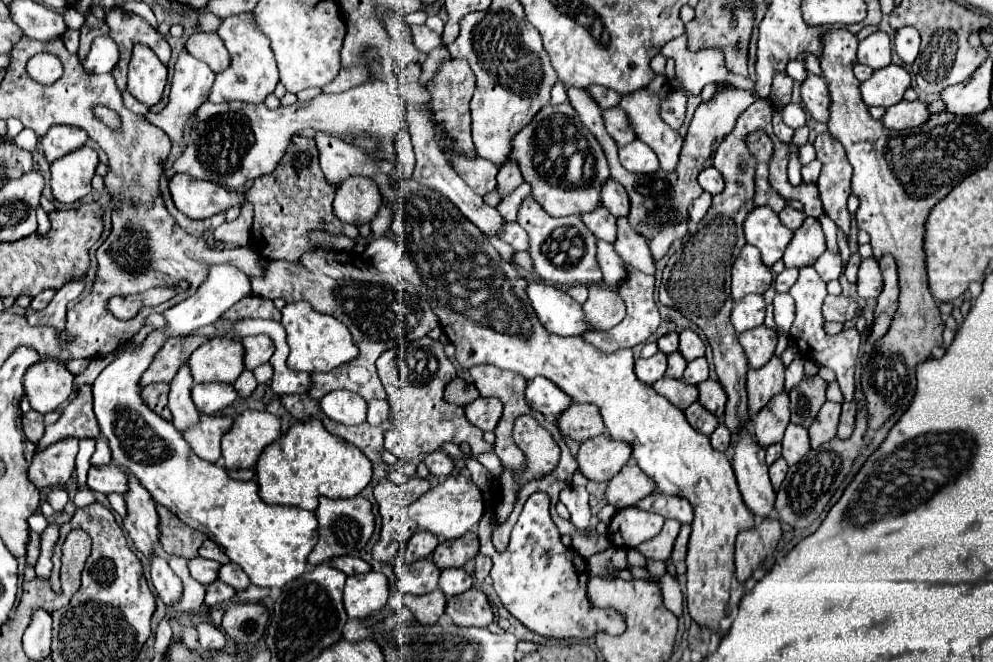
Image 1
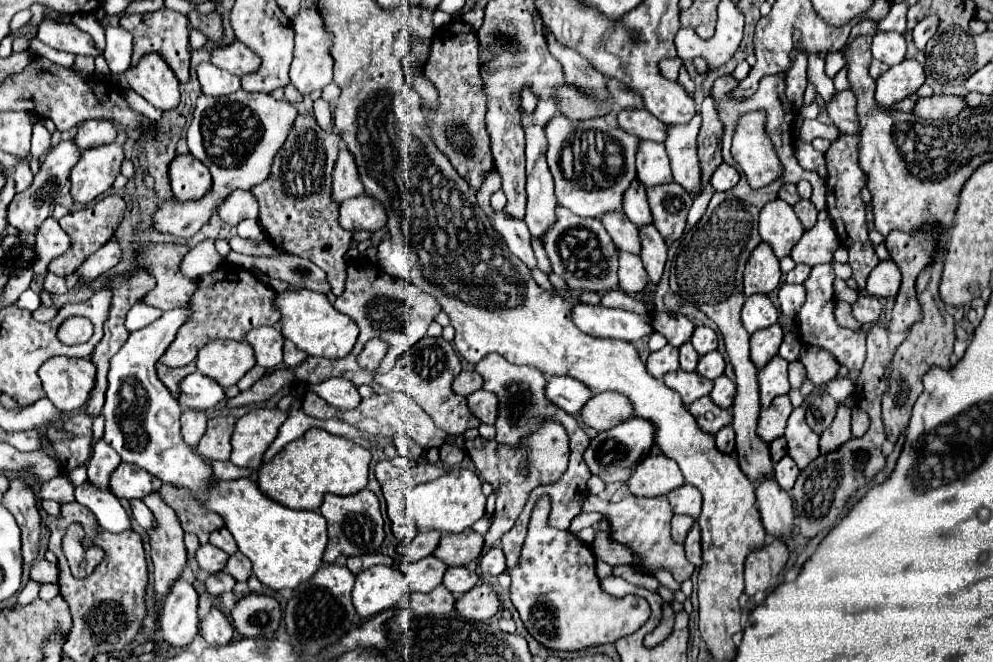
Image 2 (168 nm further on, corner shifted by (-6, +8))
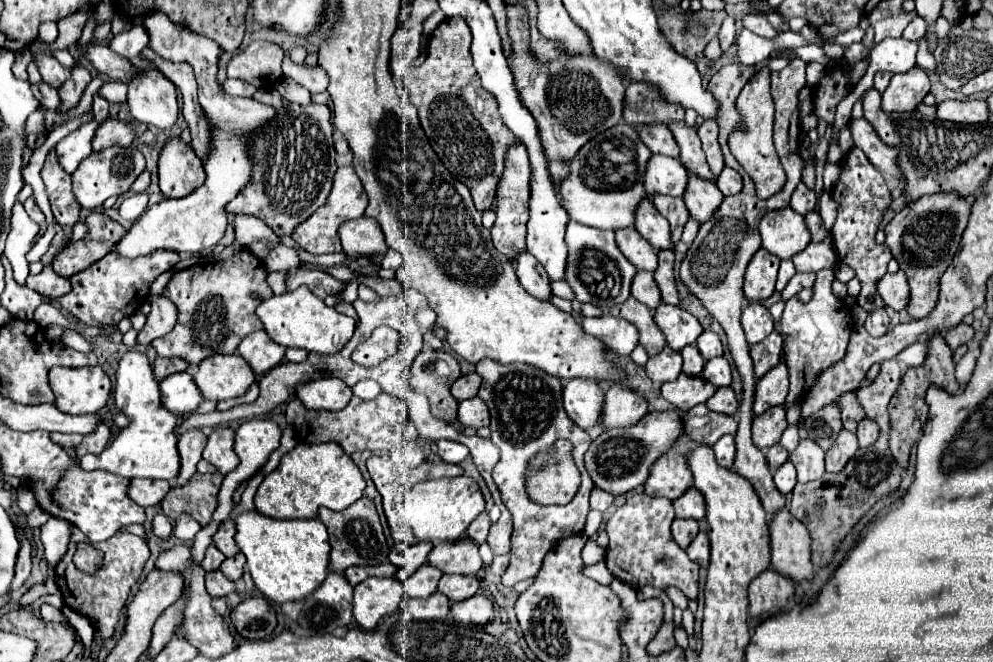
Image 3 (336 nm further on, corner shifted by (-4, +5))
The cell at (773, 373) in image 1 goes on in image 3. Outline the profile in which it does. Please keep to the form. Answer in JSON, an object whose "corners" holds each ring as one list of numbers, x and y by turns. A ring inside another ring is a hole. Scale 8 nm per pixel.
{"corners":[[779,362,773,370,769,370,761,380,755,384,755,402,753,412,759,416,767,408,781,406,789,392,789,372,785,362]]}

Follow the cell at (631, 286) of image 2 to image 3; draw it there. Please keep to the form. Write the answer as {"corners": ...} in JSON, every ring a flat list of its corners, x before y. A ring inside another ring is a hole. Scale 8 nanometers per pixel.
{"corners":[[639,272,635,276,635,282,631,284,631,296,639,302,643,302,649,310,657,310,661,304,661,292,659,286,655,284,655,278,651,272]]}

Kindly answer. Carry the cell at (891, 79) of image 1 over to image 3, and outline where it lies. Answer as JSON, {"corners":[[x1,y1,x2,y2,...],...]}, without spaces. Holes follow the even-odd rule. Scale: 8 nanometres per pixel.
{"corners":[[919,66,911,68,905,74,891,78,889,88,883,92,883,110,891,112,913,112,923,98,929,94,931,82]]}

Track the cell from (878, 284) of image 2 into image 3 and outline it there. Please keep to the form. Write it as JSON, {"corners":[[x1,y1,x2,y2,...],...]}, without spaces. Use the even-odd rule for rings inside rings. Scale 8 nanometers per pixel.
{"corners":[[901,270,897,274,885,274,879,280,877,290,879,290,881,298,885,300,885,304,889,308,893,308,895,312,901,312,901,310,907,308,909,286,907,286,907,278,905,278,905,274]]}

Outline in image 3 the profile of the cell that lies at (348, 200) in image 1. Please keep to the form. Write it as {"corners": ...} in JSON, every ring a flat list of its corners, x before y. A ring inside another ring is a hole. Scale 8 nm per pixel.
{"corners":[[357,218,353,222,343,222,339,228,343,252,349,258,375,258,375,256,385,256,387,242,383,238,383,232,379,230,379,224,371,218]]}

